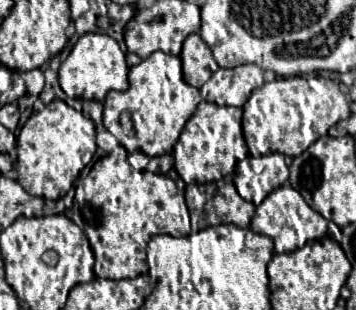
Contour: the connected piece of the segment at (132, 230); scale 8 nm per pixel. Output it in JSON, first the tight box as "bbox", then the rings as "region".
{"bbox":[69,145,191,280],"region":[[[121,145],[105,158],[99,158],[89,176],[77,184],[75,202],[69,216],[91,242],[95,262],[103,270],[101,276],[111,280],[147,274],[145,250],[149,236],[187,236],[191,232],[184,192],[175,186],[175,181],[167,174],[133,170],[127,164],[127,151]]]}

